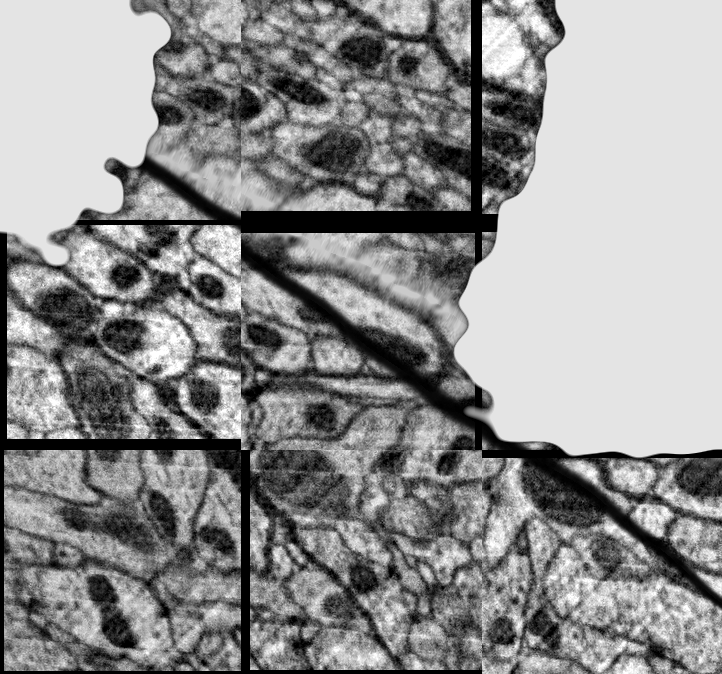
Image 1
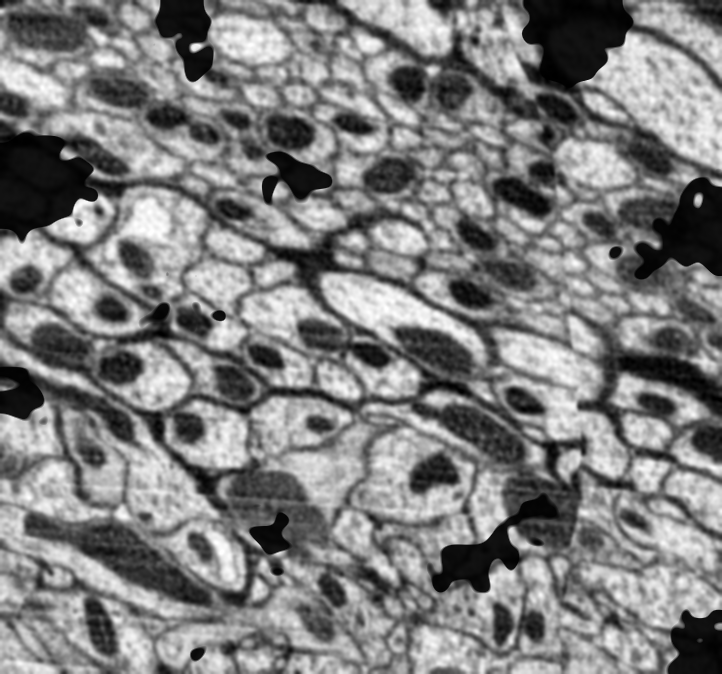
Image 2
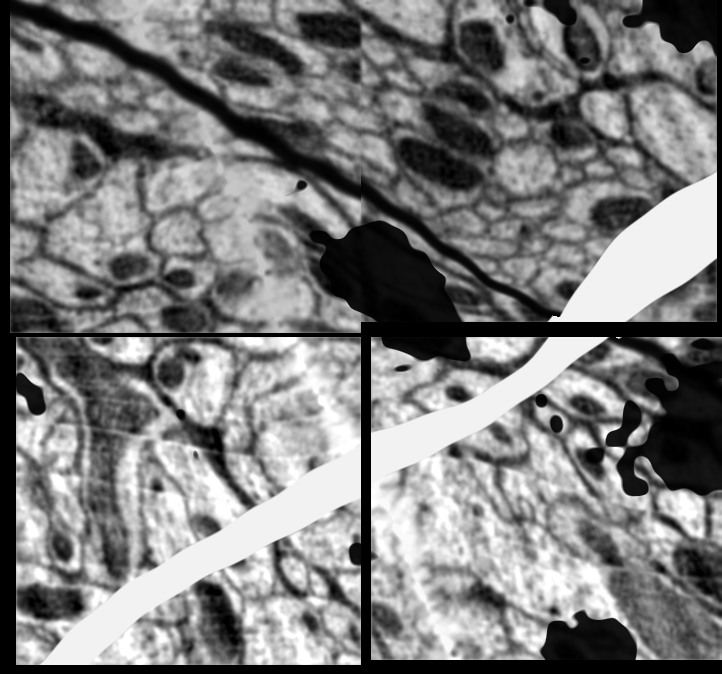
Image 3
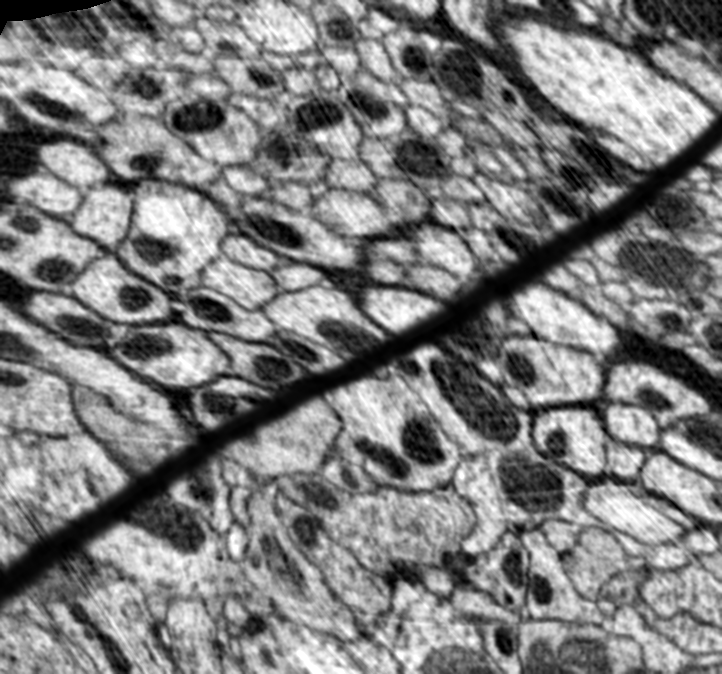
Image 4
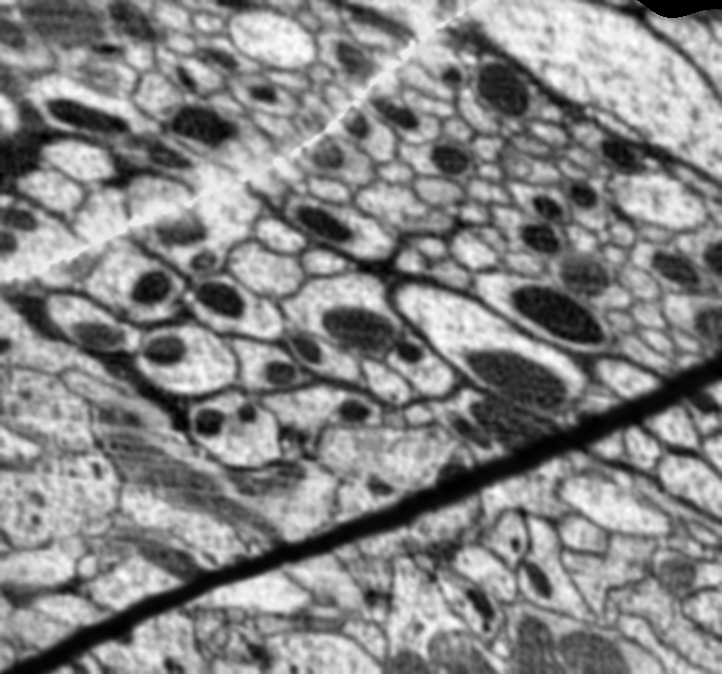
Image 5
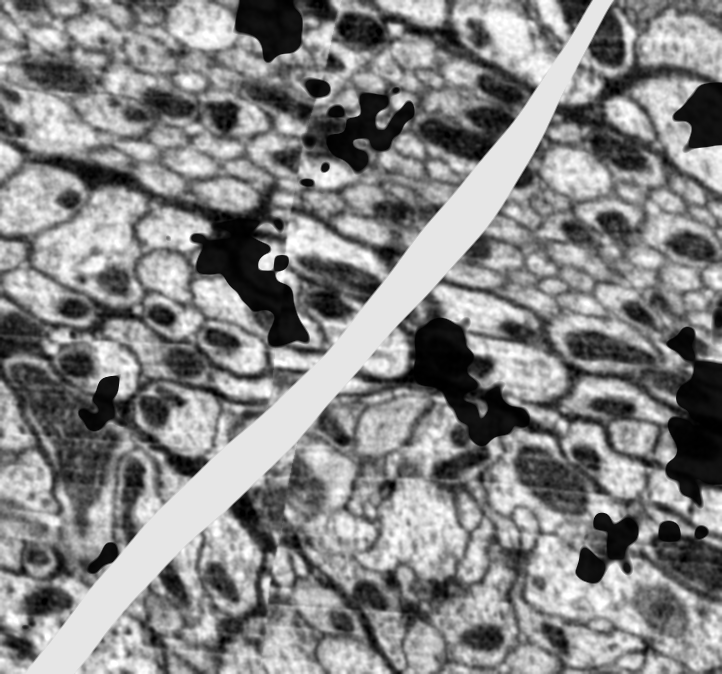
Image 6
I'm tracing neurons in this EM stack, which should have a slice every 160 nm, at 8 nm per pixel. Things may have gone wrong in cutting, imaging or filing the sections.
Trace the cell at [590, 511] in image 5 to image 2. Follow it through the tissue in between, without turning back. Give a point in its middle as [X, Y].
[699, 549]

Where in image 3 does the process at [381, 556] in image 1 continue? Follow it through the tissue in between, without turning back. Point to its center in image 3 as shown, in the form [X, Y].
[442, 512]

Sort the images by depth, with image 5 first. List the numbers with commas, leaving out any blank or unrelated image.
5, 4, 2, 1, 6, 3

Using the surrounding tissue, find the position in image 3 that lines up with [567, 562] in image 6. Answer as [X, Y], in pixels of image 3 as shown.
[577, 571]

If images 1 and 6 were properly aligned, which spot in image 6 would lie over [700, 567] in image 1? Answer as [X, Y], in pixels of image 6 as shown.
[716, 537]

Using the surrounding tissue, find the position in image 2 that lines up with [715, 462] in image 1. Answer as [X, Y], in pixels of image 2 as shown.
[714, 422]

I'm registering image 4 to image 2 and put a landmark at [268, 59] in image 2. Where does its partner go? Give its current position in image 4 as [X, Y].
[283, 43]

